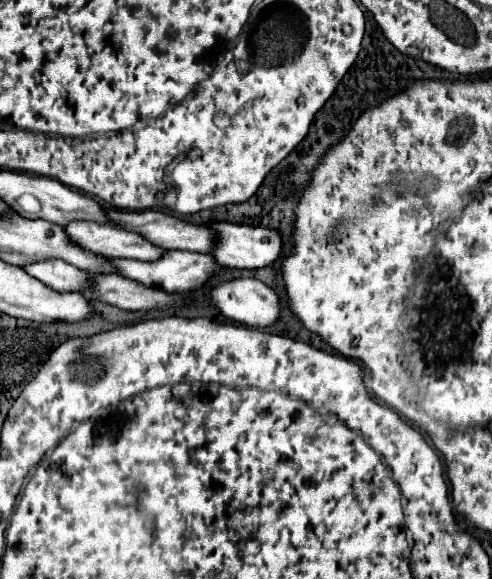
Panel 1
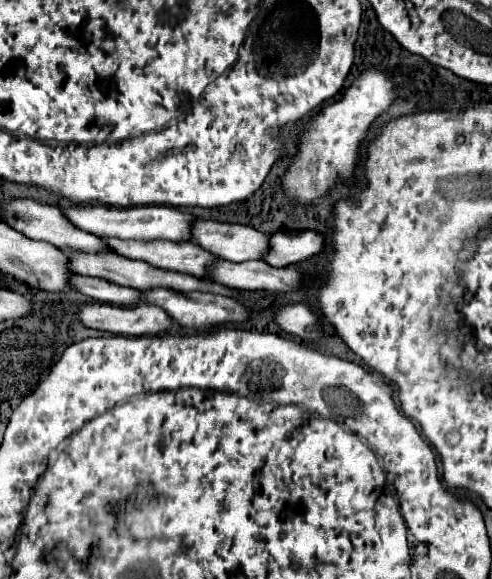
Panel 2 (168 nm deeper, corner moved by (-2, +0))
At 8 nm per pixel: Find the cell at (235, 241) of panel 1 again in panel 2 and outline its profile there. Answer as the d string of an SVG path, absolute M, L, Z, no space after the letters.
M279 230L269 236L269 252L265 262L269 266L285 268L289 264L311 258L323 250L323 238L315 232L297 232L297 230Z

